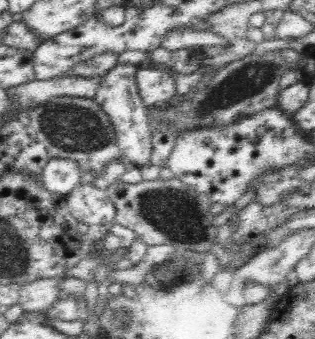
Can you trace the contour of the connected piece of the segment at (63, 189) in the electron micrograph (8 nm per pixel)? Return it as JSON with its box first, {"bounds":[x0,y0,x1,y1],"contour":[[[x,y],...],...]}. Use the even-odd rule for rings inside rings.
{"bounds":[40,158,82,197],"contour":[[[50,158],[43,168],[40,181],[46,190],[63,197],[80,184],[82,177],[81,168],[75,160]]]}

